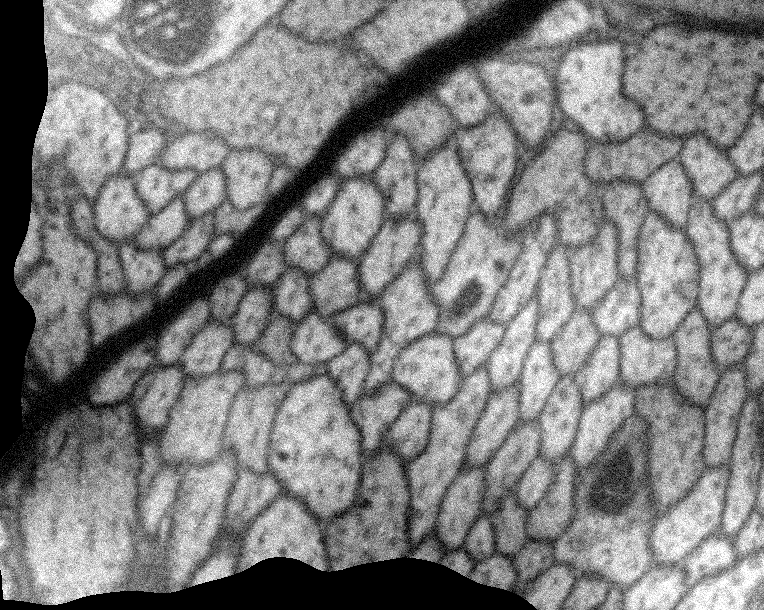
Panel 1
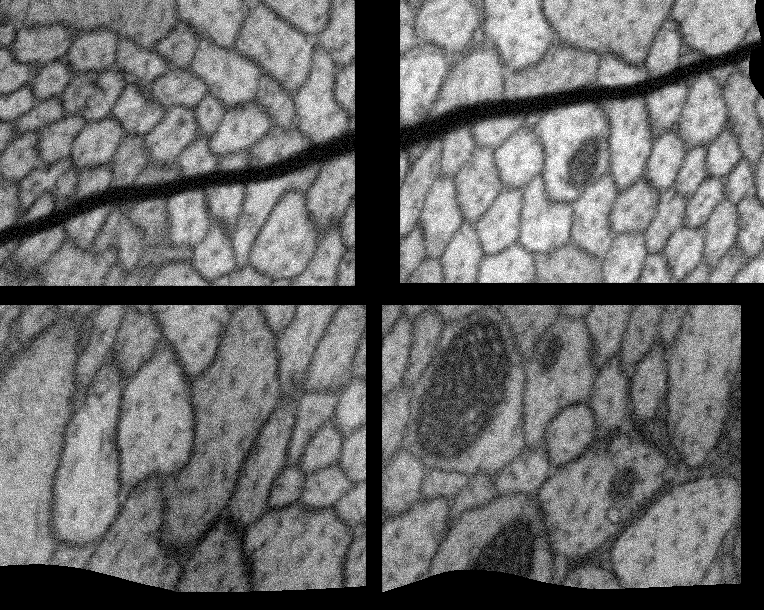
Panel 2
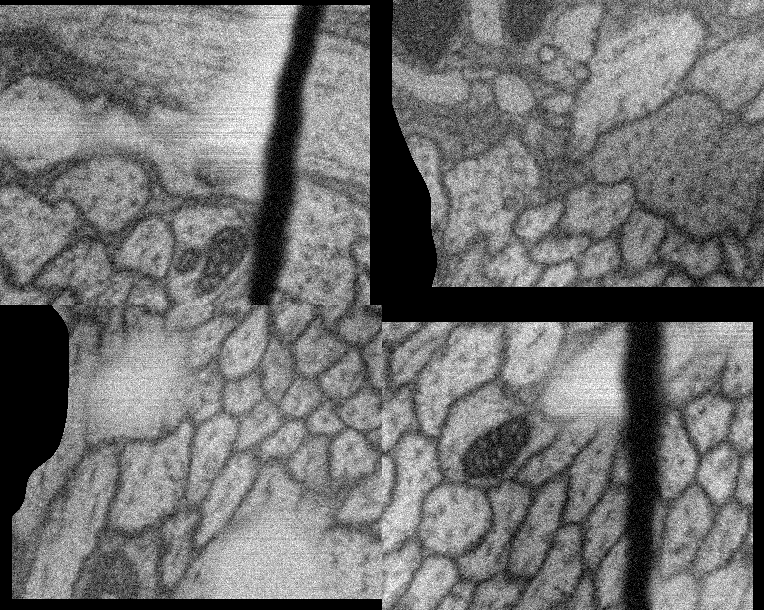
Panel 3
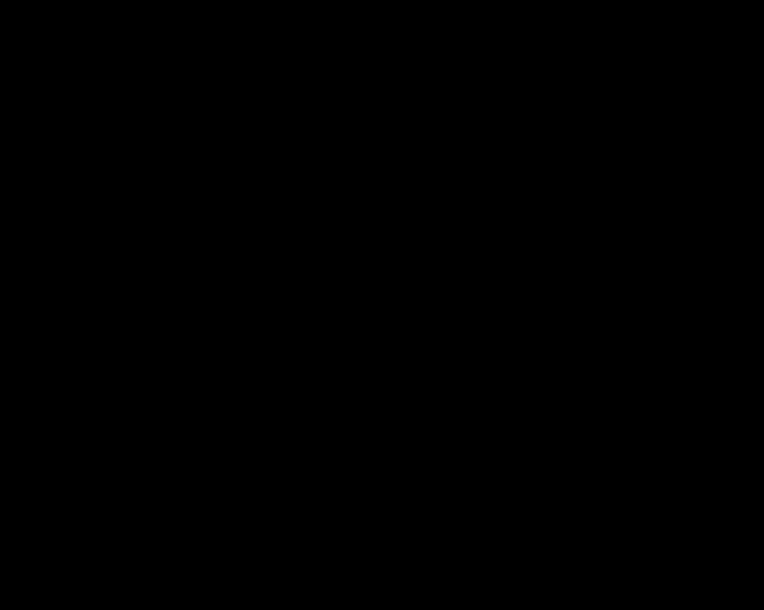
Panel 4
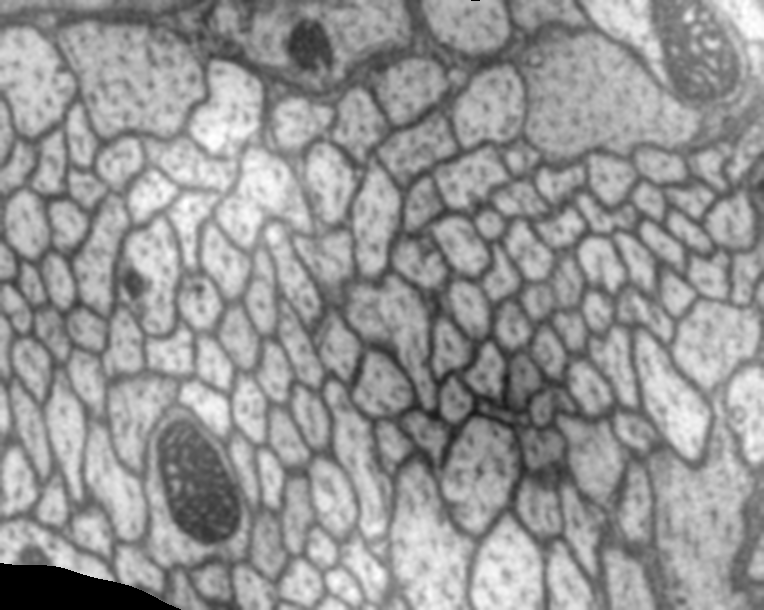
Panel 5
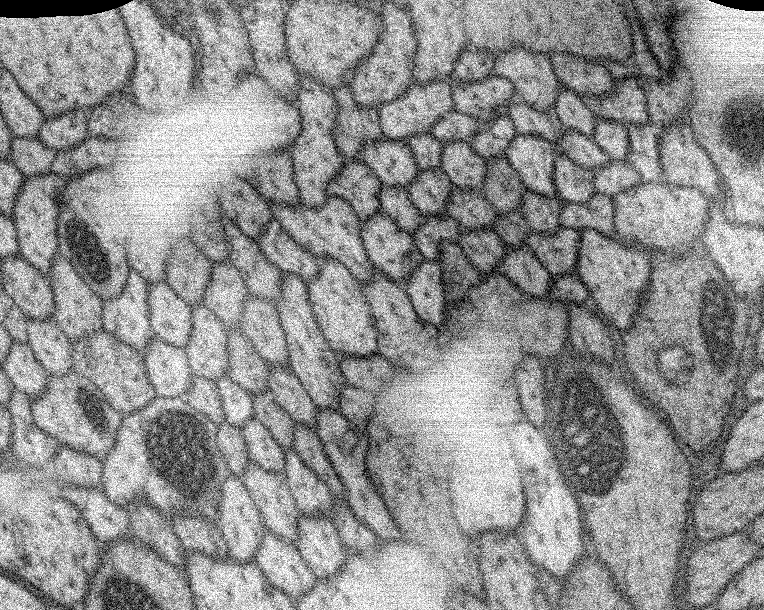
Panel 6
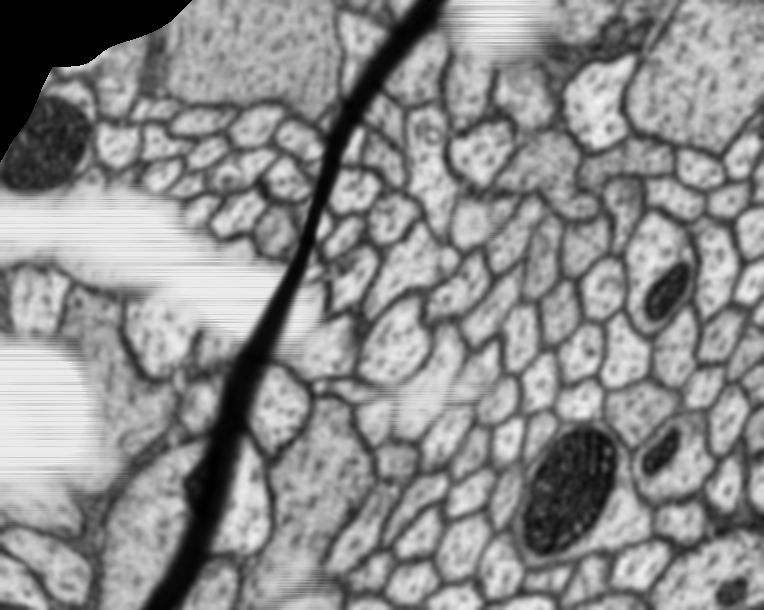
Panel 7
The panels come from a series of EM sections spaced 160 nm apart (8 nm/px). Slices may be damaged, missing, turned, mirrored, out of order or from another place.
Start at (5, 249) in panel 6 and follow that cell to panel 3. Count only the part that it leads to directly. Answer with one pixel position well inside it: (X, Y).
(718, 476)

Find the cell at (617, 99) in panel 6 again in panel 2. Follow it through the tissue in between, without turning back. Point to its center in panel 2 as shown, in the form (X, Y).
(7, 76)

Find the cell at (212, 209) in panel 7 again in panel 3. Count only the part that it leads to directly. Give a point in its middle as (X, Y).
(206, 342)

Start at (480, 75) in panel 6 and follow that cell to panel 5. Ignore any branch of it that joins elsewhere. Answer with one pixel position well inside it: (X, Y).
(521, 161)

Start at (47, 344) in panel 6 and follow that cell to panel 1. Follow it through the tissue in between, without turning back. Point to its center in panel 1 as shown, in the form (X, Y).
(721, 421)

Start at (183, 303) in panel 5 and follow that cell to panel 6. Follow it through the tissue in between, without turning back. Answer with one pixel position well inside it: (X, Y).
(147, 249)

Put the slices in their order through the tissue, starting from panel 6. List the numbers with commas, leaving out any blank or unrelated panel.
6, 7, 2, 5, 1, 3

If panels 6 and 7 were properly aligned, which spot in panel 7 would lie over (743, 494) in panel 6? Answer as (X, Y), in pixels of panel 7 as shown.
(46, 505)

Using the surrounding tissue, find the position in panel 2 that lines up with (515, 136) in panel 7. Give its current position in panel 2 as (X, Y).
(453, 29)

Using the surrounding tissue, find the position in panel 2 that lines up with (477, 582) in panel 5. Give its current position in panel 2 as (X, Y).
(175, 463)

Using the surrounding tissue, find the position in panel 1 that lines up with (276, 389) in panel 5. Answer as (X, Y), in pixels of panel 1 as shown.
(545, 356)

